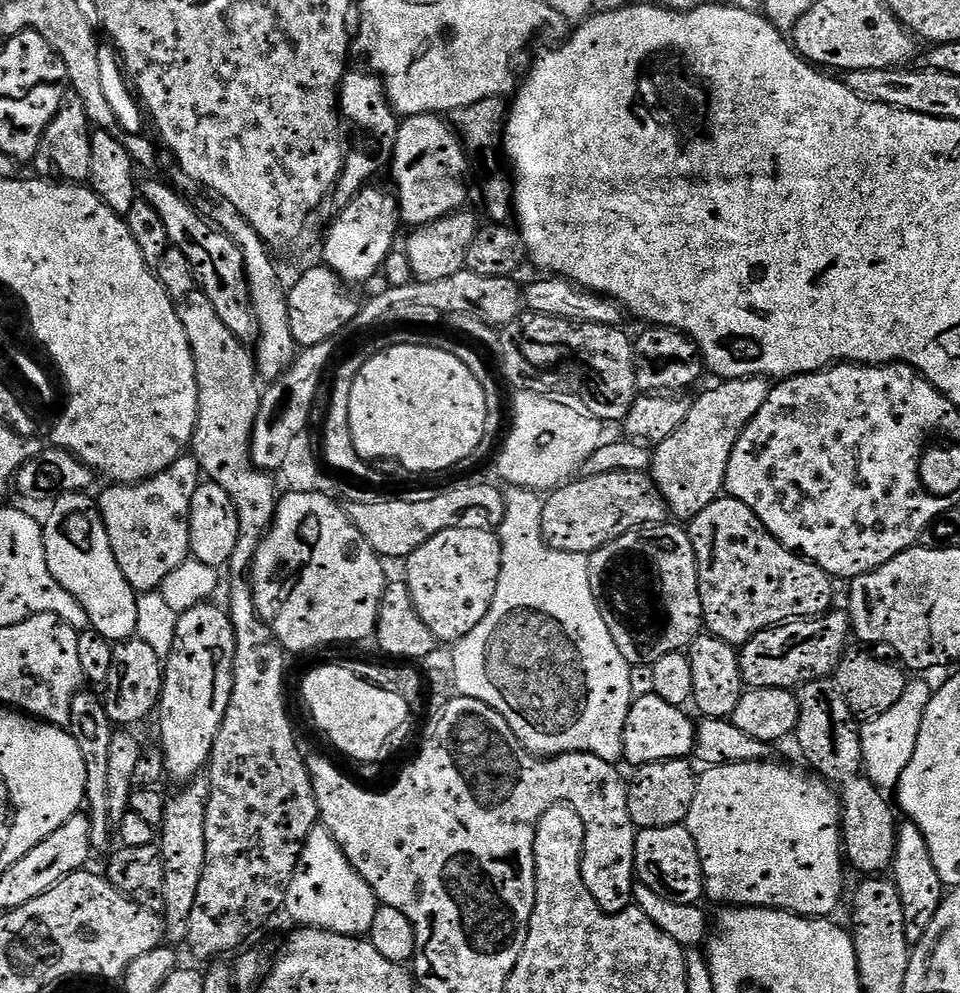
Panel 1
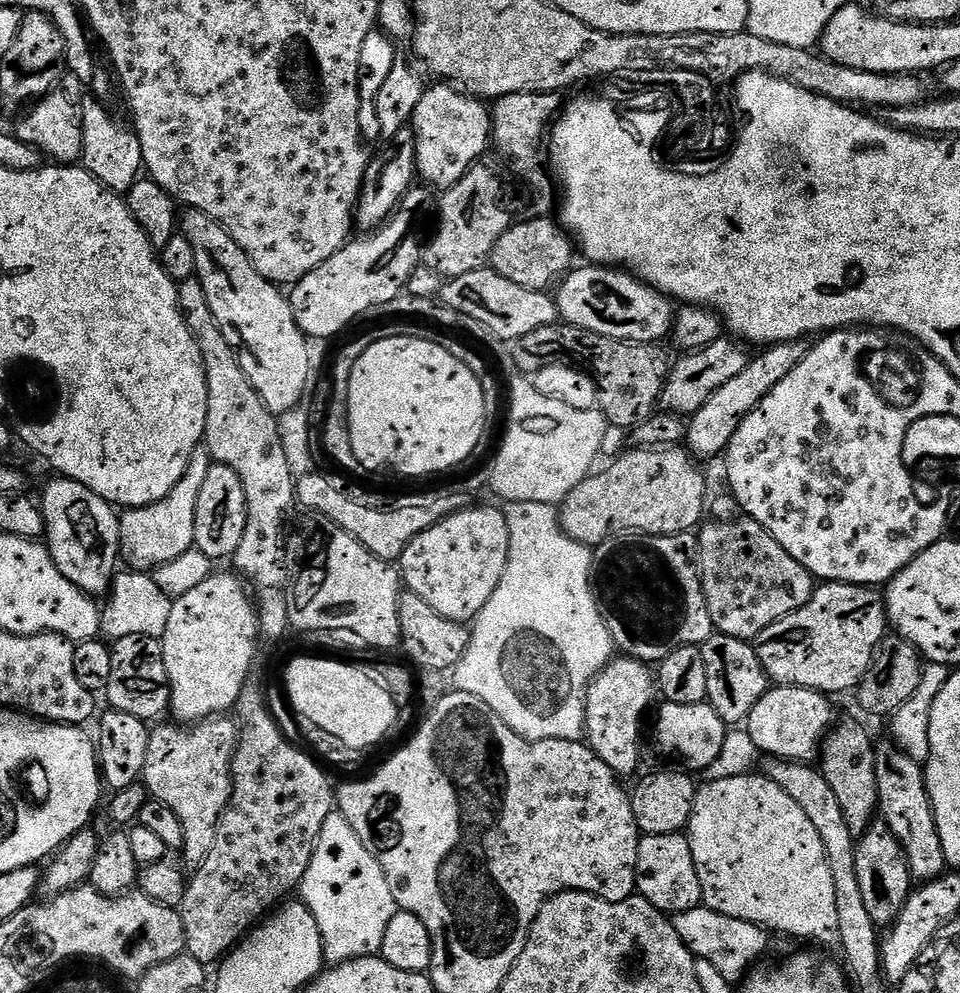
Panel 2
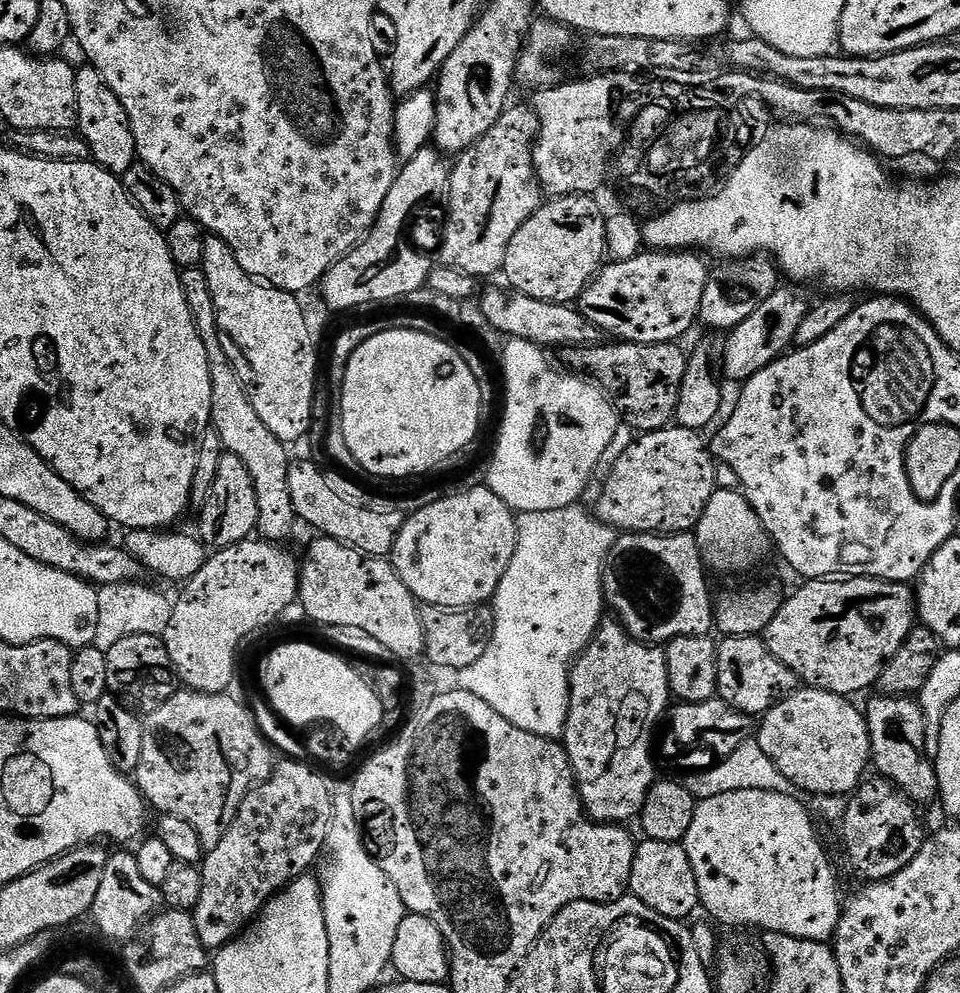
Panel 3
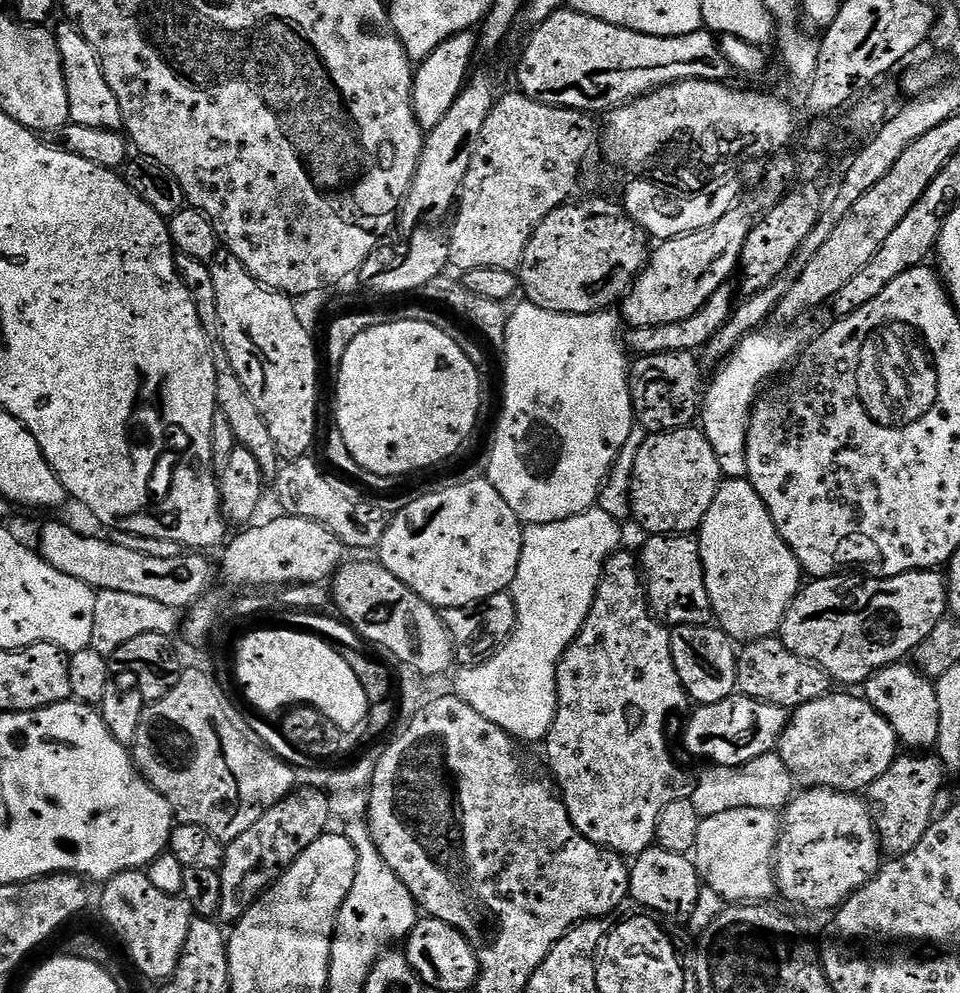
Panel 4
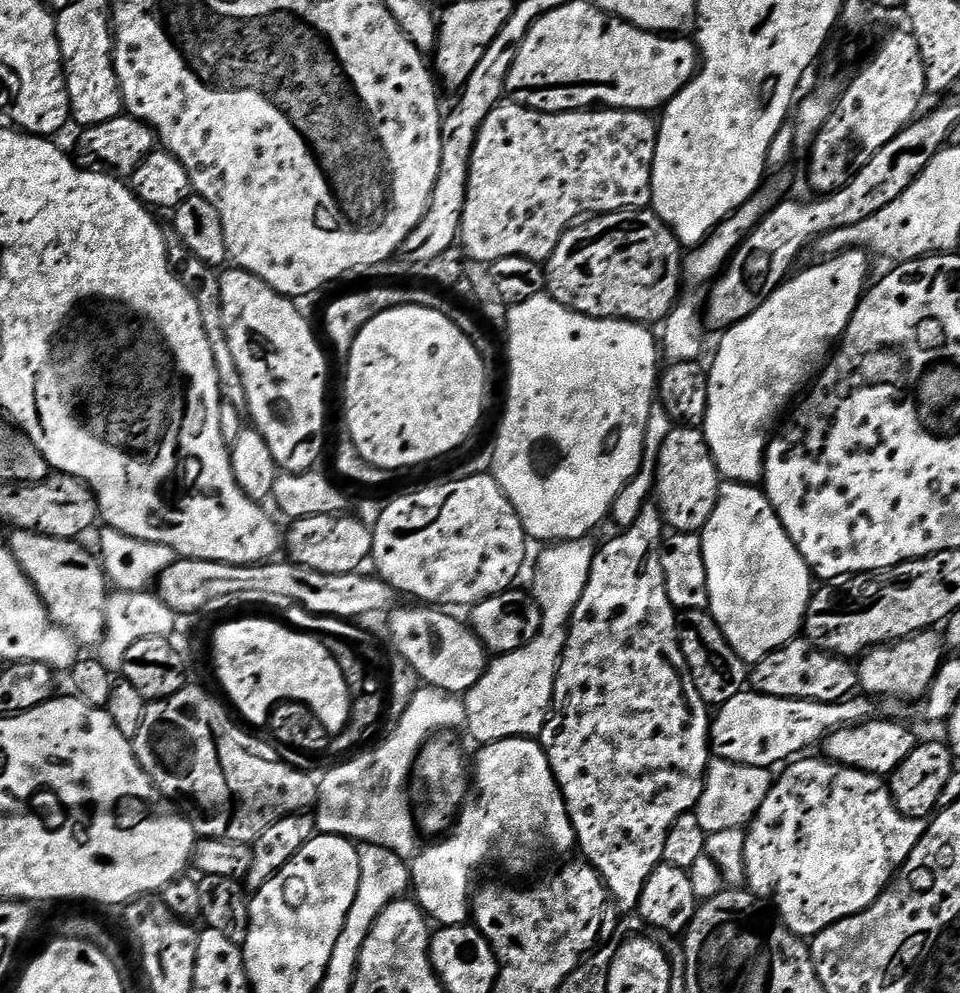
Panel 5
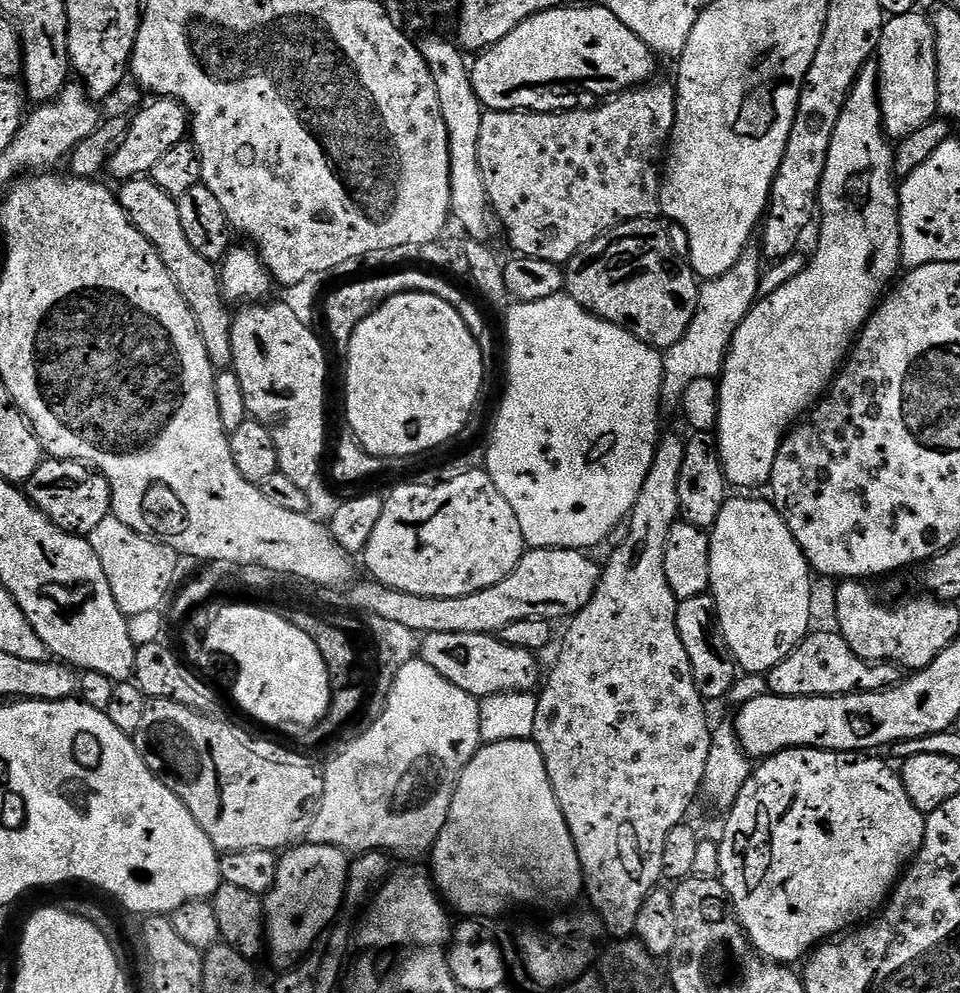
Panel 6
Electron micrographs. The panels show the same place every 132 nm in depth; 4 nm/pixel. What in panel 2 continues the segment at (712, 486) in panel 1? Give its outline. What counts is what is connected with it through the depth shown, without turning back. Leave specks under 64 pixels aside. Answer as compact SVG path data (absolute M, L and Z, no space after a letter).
M803 339L774 344L757 351L760 353L757 356L755 353L749 359L746 370L742 370L742 374L730 378L730 382L726 382L726 386L714 390L714 394L710 394L706 406L702 406L697 412L692 413L687 421L687 451L696 458L716 456L719 452L721 455L727 449L730 438L734 438L734 430L738 430L738 426L742 426L746 414L753 412L762 402L762 398L766 398L766 394L770 394L770 390L774 390L774 386L778 386L778 382L782 382L782 378L786 378L786 374L790 374L790 370L794 370L794 366L798 366L798 362L802 362L802 358L806 358L809 347L809 341Z

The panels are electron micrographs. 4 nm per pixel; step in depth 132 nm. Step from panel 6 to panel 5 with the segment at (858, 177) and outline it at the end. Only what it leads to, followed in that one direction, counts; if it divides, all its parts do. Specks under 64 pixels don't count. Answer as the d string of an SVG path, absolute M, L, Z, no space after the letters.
M845 250L830 260L813 263L812 268L805 272L796 272L773 290L748 318L719 337L720 345L716 348L712 368L707 369L708 405L702 431L710 446L716 469L725 481L753 486L761 483L764 475L764 450L768 447L770 433L781 419L780 411L784 407L787 409L797 399L801 389L824 367L830 353L843 337L854 310L860 305L860 299L864 297L869 283L868 256L869 253L864 250Z

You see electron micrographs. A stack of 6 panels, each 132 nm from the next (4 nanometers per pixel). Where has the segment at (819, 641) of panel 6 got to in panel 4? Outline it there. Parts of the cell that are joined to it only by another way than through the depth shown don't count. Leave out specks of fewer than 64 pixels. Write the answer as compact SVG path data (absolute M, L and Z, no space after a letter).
M767 636L745 643L739 649L736 658L736 687L741 696L749 696L785 710L795 710L806 702L814 702L829 695L830 681L826 670L786 650L786 646L776 636Z

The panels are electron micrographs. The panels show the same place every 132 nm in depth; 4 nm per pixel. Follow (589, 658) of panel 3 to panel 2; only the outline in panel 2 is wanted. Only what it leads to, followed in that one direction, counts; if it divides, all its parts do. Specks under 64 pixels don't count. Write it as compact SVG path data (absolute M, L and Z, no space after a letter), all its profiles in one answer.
M614 658L606 665L588 687L586 694L586 718L584 719L584 731L588 747L614 770L616 775L627 778L640 764L640 719L644 711L652 704L652 692L654 696L654 672L643 660L631 658Z

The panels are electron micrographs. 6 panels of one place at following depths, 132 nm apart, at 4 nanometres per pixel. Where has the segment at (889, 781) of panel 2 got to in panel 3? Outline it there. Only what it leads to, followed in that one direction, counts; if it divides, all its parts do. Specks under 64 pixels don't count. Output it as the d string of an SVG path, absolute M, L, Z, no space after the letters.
M876 694L876 697L869 702L868 708L866 707L866 715L868 718L868 729L870 730L870 746L872 747L872 759L870 761L871 767L875 769L879 775L883 776L886 780L891 780L913 804L917 806L925 806L931 800L937 799L940 787L938 786L938 778L936 777L936 765L933 757L929 756L926 749L928 746L928 723L924 721L924 712L920 708L919 699L913 698L912 696L885 696L883 694Z

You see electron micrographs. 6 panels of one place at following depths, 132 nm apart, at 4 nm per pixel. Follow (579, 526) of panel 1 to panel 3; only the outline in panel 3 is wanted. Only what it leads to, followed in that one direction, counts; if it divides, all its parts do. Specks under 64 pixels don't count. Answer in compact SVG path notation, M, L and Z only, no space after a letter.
M669 426L660 428L657 432L637 435L602 484L600 497L596 500L596 508L594 507L596 517L624 534L692 532L702 518L702 510L706 510L706 502L710 502L710 498L718 491L716 487L718 464L704 438L701 433L679 426Z

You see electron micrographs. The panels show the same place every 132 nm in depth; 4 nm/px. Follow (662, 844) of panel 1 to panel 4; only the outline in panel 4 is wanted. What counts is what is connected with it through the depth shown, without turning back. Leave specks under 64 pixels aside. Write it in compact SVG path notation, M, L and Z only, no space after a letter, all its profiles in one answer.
M653 846L631 861L628 874L631 899L651 912L658 913L665 921L686 922L690 914L694 914L701 887L702 881L696 873L696 865L688 856Z

